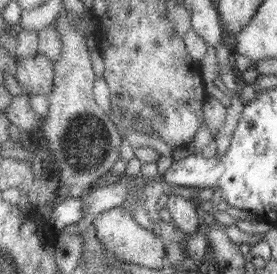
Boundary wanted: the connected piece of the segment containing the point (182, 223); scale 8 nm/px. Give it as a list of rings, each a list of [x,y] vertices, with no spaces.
[[[170,193],[167,203],[164,206],[170,210],[176,227],[185,234],[185,237],[196,234],[204,225],[200,223],[200,215],[194,201],[186,199],[178,195],[178,193]]]

